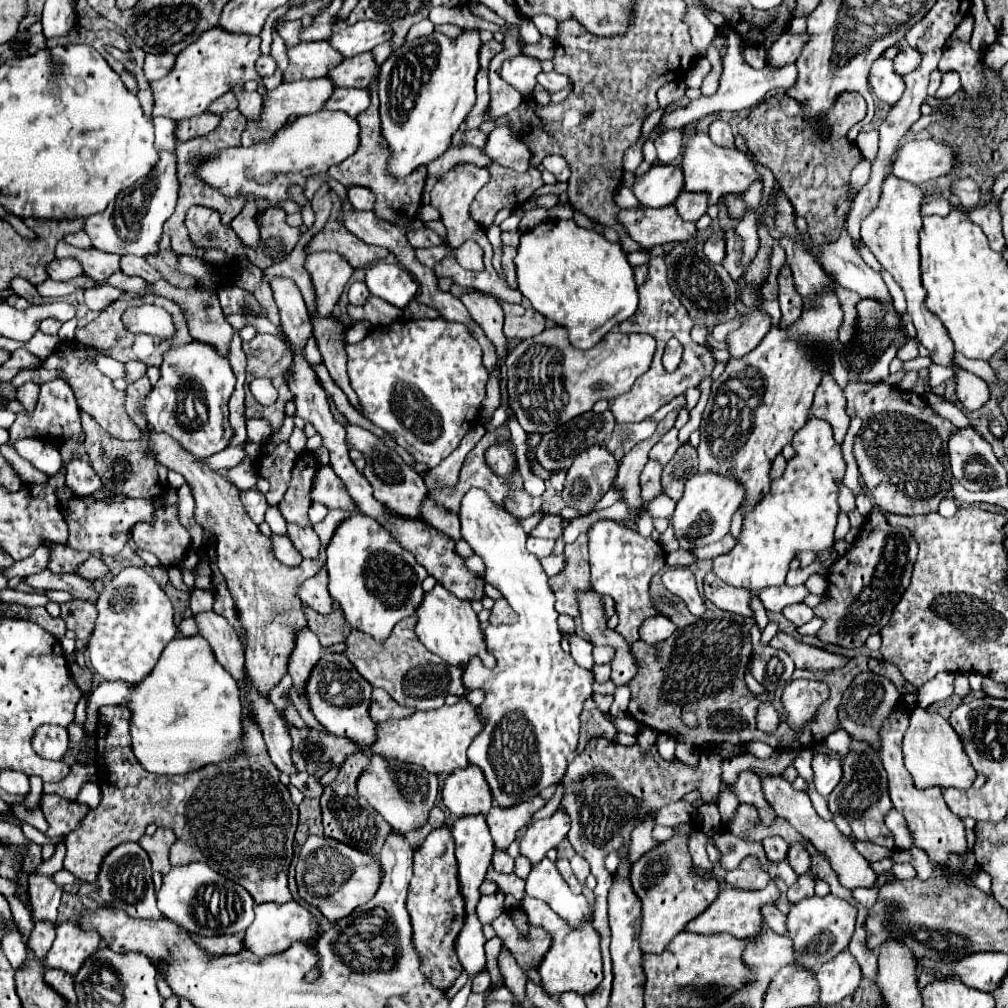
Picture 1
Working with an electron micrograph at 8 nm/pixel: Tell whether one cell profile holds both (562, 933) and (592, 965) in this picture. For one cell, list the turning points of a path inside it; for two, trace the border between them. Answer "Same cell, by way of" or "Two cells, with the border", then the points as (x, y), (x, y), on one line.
Same cell, by way of (559, 947)

